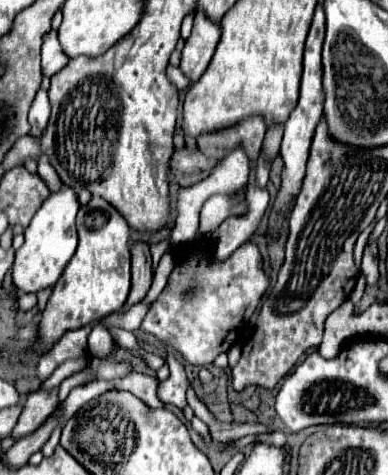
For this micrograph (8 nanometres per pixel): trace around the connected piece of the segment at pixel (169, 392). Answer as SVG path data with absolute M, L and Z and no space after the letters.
M168 355L166 359L168 367L170 367L170 377L160 383L160 389L158 389L158 395L164 403L172 403L172 405L178 405L180 409L186 405L186 387L188 387L188 377L184 373L184 367L172 357Z

